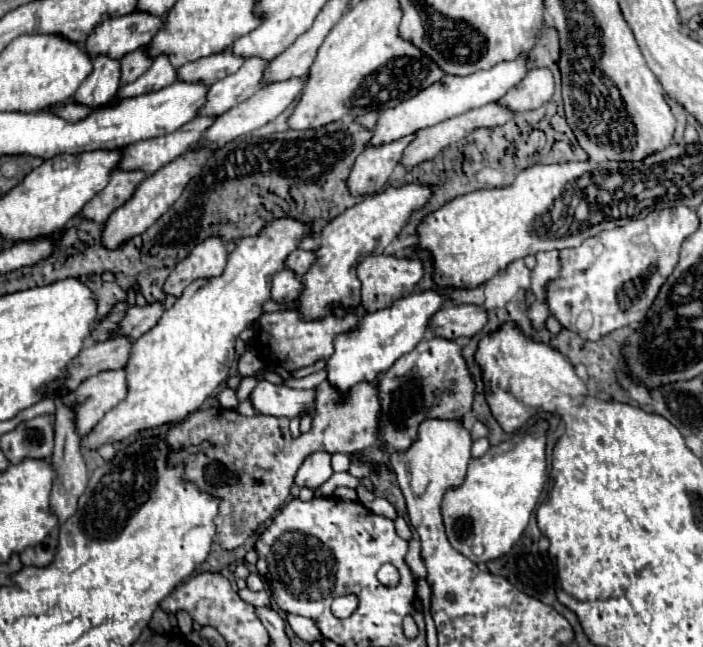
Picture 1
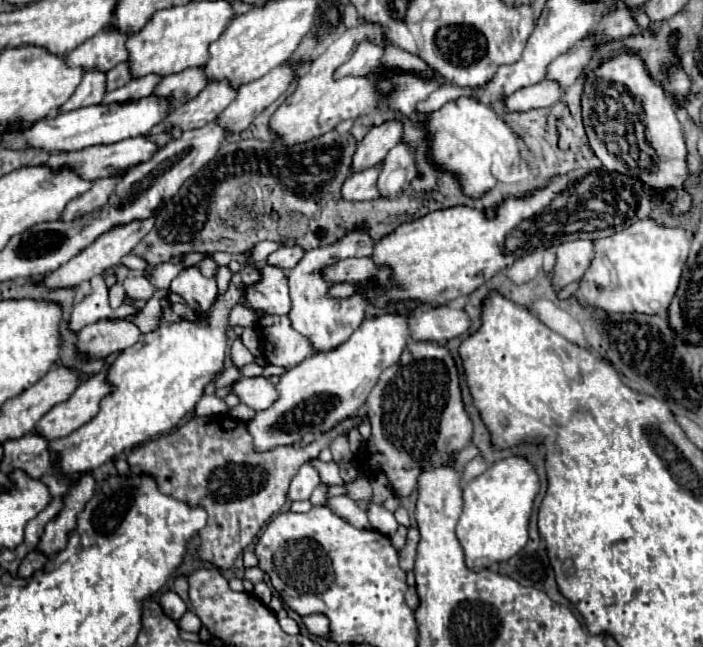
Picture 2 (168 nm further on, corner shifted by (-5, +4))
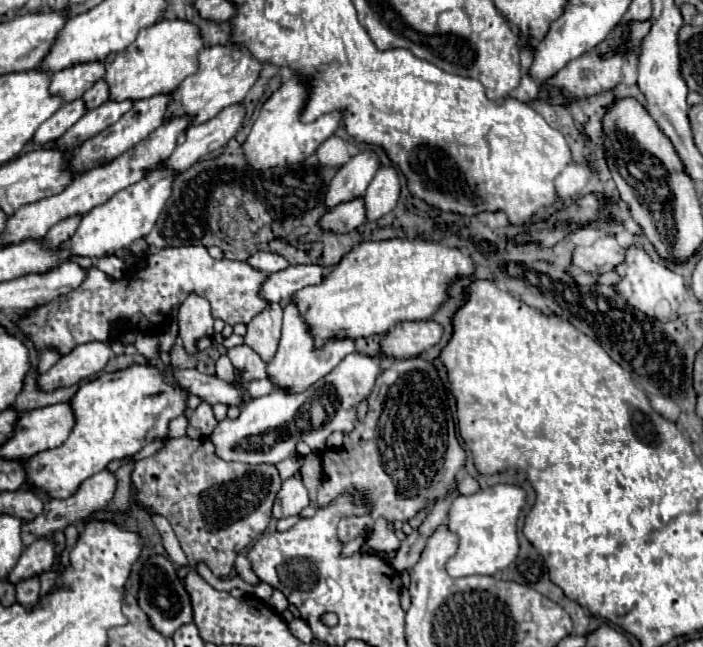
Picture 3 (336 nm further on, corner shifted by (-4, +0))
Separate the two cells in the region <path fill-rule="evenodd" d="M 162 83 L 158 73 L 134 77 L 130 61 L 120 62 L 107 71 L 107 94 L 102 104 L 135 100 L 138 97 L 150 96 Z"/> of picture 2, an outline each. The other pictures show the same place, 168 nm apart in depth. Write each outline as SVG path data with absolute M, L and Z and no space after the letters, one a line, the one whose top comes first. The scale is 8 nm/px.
M130 61L120 62L107 71L107 91L121 88L134 79L133 66Z
M148 73L146 76L134 77L121 88L107 91L102 104L112 104L113 102L124 102L135 100L138 97L150 96L155 93L155 88L158 88L159 83L162 83L162 76L158 76L158 73Z

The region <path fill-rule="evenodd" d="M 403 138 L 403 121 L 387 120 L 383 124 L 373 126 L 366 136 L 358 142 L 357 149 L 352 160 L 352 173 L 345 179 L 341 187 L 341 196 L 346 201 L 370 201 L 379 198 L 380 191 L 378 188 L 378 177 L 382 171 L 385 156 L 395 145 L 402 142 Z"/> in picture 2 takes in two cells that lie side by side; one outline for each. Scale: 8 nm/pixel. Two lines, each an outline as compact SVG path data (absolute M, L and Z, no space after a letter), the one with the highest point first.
M387 120L383 124L373 126L363 140L358 142L352 160L352 171L360 171L360 169L383 163L387 153L402 142L401 138L403 138L403 121L401 120Z
M383 164L352 171L341 187L341 196L346 201L370 201L379 198L378 177Z

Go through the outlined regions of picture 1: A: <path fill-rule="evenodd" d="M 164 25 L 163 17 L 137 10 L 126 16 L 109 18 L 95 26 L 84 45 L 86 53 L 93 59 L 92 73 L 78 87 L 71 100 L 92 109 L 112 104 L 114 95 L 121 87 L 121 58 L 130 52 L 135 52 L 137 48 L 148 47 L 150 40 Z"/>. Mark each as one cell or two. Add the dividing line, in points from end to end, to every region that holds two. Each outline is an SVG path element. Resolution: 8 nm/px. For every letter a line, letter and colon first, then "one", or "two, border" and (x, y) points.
A: two, border (92, 58), (95, 55), (103, 54), (120, 61)

